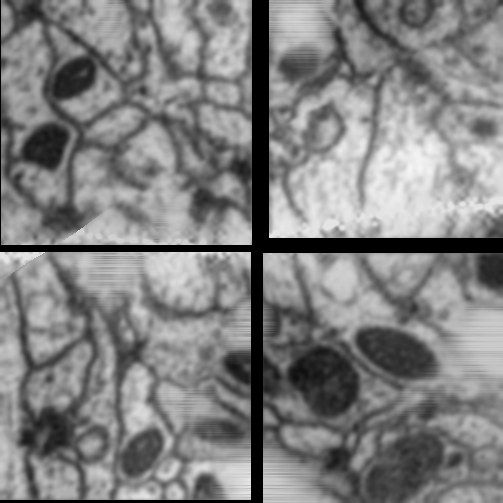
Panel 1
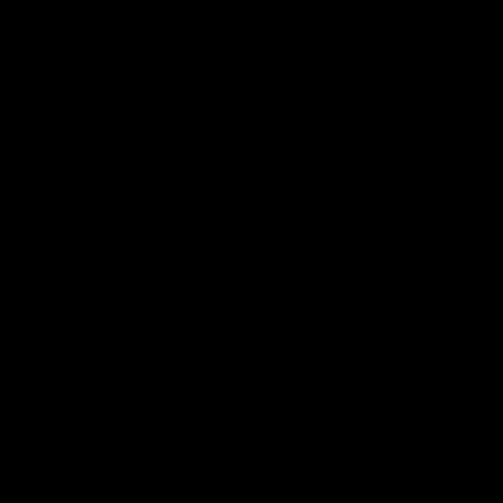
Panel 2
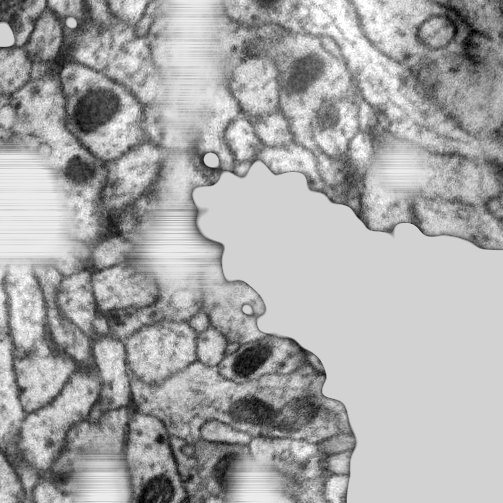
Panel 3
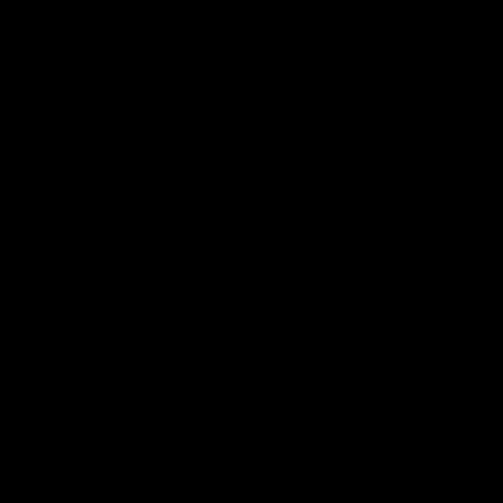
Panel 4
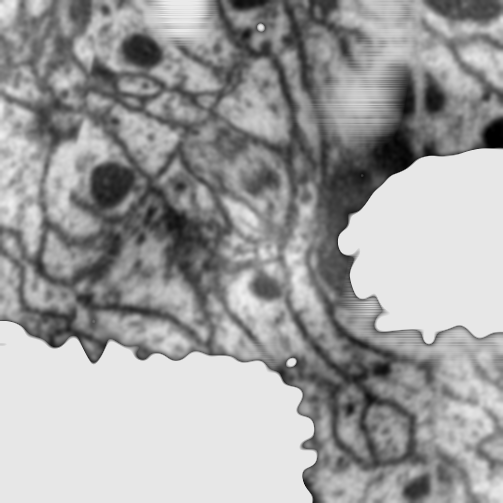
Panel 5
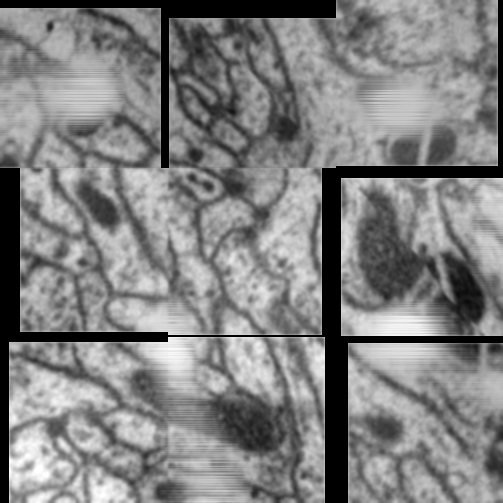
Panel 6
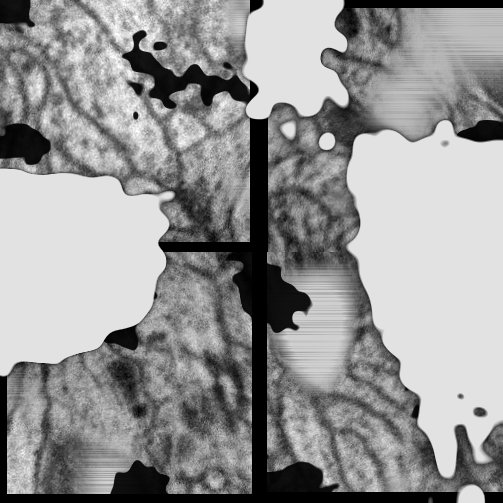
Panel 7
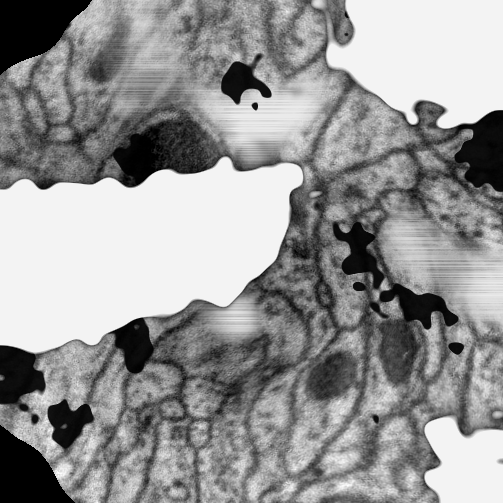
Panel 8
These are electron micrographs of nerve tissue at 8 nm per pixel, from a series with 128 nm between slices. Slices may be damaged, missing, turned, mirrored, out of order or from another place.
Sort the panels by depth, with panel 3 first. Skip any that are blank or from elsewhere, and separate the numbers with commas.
3, 1, 6, 7, 8, 5

